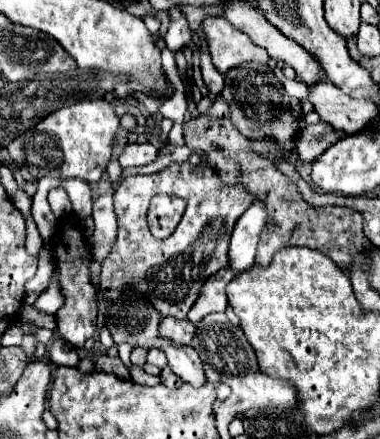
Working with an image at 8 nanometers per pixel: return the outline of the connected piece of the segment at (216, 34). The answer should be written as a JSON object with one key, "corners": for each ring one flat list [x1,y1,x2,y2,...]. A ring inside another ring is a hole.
{"corners":[[205,17,201,23,201,33,209,45,213,65,219,73,227,73,231,67,245,61,267,63,267,51,253,45,251,39,233,29,223,17]]}

